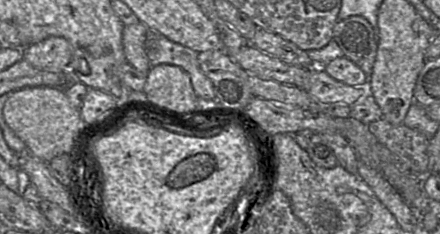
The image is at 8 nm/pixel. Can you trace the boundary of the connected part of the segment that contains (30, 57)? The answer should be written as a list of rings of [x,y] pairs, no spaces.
[[[50,36],[23,49],[23,59],[37,69],[62,72],[72,61],[72,47],[65,38]]]

